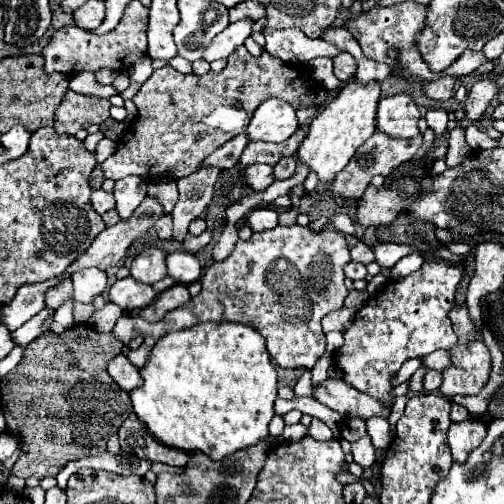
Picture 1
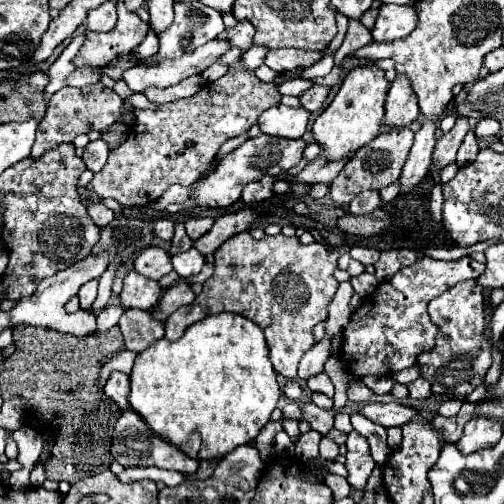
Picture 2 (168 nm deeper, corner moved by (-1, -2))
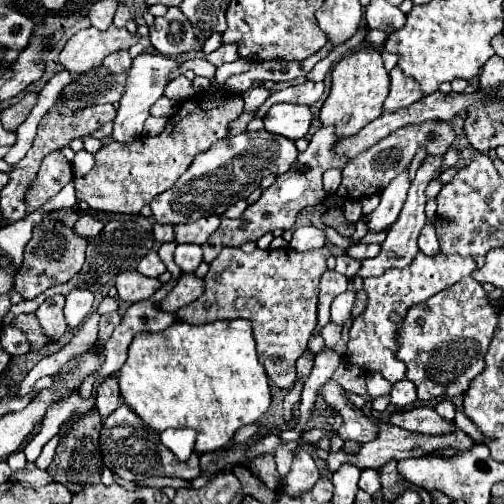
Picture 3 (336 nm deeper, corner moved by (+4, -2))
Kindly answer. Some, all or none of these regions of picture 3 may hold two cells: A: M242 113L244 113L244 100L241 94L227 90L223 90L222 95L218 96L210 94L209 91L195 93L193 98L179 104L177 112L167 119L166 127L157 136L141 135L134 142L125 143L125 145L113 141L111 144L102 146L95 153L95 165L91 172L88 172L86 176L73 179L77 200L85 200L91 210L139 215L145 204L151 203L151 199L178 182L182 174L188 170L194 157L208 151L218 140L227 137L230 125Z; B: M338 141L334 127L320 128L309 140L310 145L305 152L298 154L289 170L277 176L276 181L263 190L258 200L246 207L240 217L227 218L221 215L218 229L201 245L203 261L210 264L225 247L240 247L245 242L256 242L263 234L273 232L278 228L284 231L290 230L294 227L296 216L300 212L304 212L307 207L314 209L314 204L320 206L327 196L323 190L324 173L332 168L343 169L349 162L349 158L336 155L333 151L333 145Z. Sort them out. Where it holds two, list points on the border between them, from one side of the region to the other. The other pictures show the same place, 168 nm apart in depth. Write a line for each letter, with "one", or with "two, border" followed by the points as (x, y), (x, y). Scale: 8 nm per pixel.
A: one
B: one

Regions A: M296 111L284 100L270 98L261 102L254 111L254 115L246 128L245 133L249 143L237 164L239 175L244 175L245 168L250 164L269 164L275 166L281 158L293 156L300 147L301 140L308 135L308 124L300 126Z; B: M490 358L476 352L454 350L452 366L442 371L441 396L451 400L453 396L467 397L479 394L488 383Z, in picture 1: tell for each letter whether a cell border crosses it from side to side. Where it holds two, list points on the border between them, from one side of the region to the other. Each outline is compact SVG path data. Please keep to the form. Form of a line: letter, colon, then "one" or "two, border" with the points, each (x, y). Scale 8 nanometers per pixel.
A: two, border (299, 125), (282, 141), (259, 140), (249, 142)
B: one

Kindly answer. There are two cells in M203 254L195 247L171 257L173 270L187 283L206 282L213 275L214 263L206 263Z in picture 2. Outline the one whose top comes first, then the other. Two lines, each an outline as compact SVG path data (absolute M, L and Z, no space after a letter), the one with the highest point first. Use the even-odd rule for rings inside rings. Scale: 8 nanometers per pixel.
M191 247L186 252L180 252L171 257L173 270L179 274L181 280L199 274L206 263L203 254L195 247Z
M205 263L203 265L203 268L201 269L201 272L199 274L195 274L191 276L190 278L184 278L183 280L187 283L195 284L195 282L203 283L206 282L211 275L213 275L213 269L214 269L214 263Z

